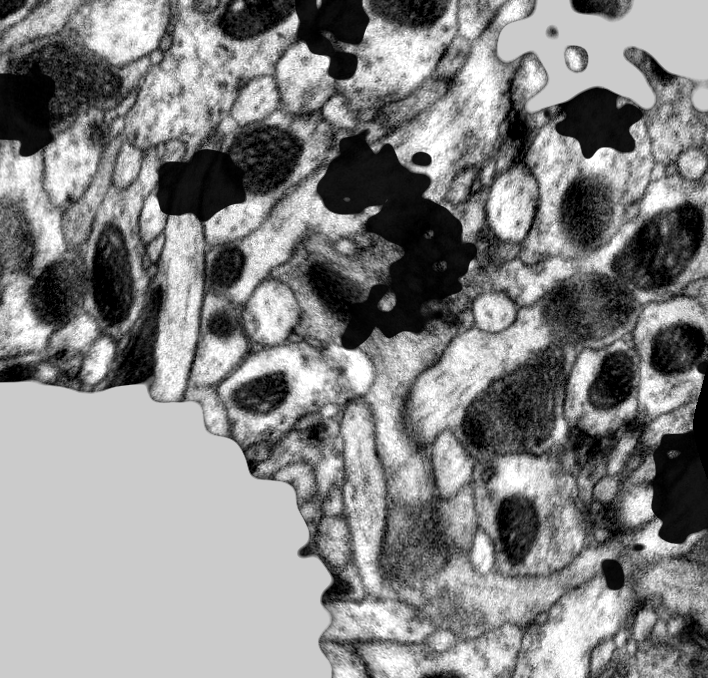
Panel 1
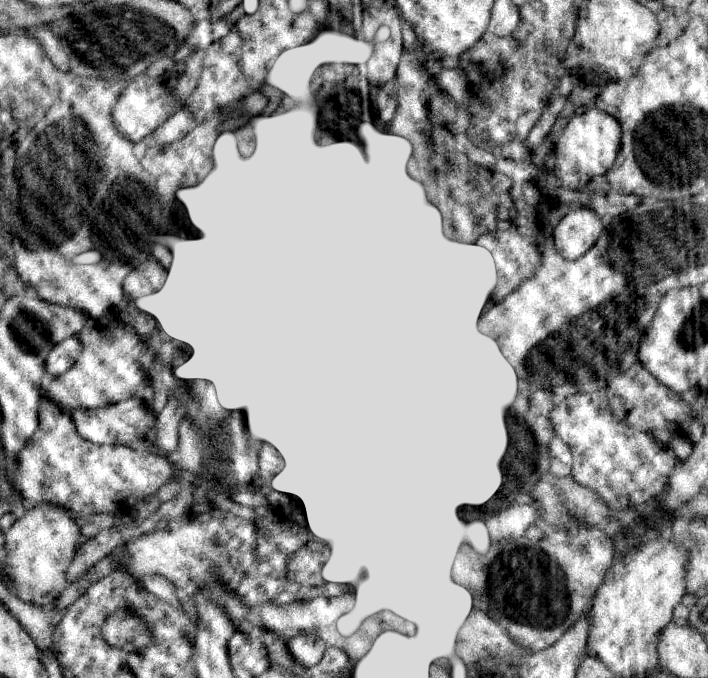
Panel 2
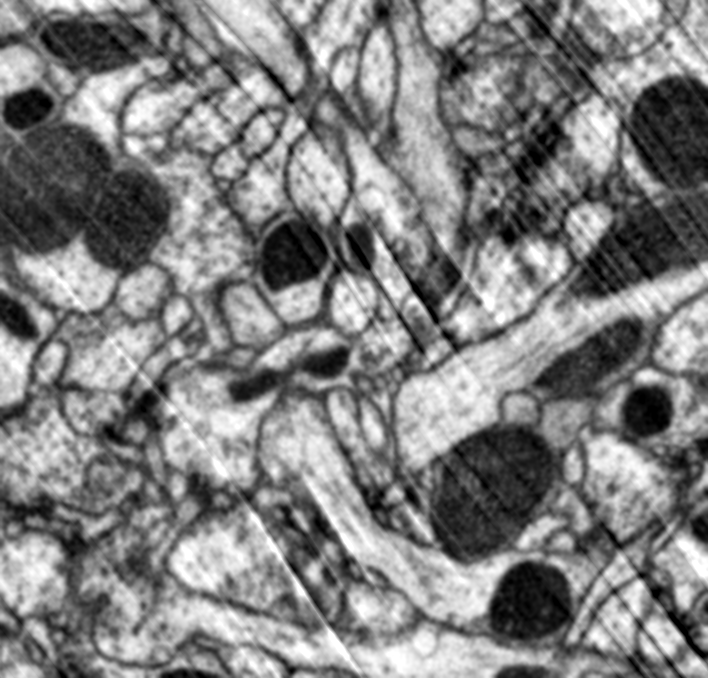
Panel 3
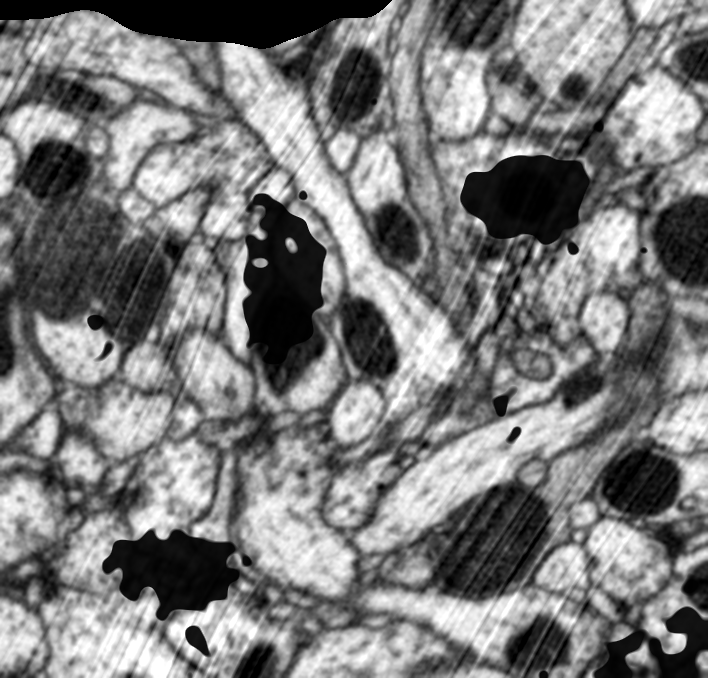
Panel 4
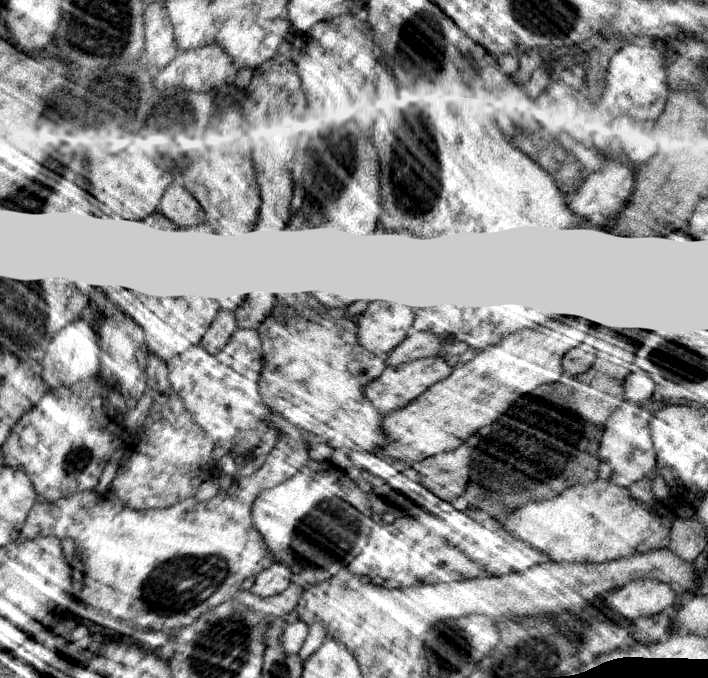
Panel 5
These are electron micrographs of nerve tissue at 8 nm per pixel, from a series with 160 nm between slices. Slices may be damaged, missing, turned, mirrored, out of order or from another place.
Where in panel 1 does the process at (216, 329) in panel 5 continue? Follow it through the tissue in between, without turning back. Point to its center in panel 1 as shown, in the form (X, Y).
(101, 356)

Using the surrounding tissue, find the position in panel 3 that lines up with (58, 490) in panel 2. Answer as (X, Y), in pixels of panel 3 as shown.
(57, 494)

